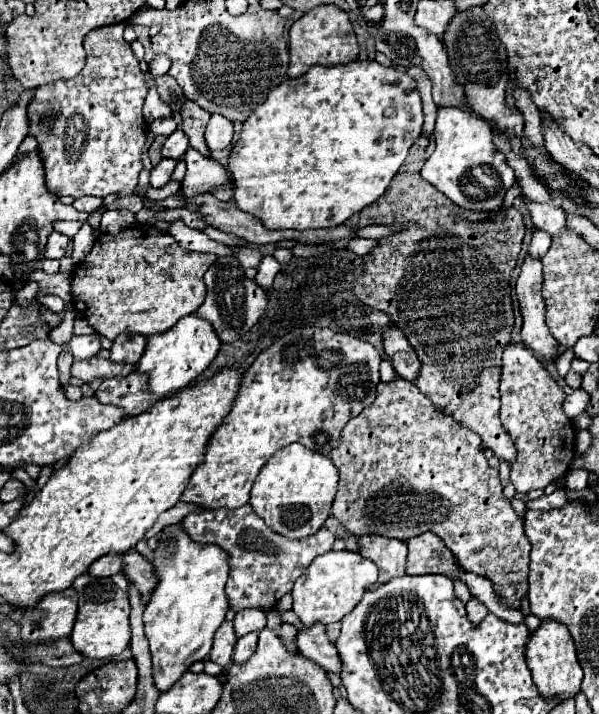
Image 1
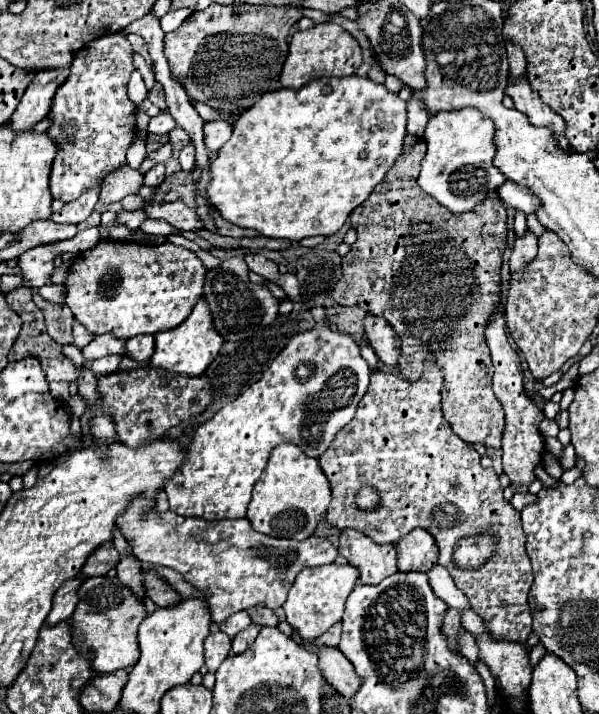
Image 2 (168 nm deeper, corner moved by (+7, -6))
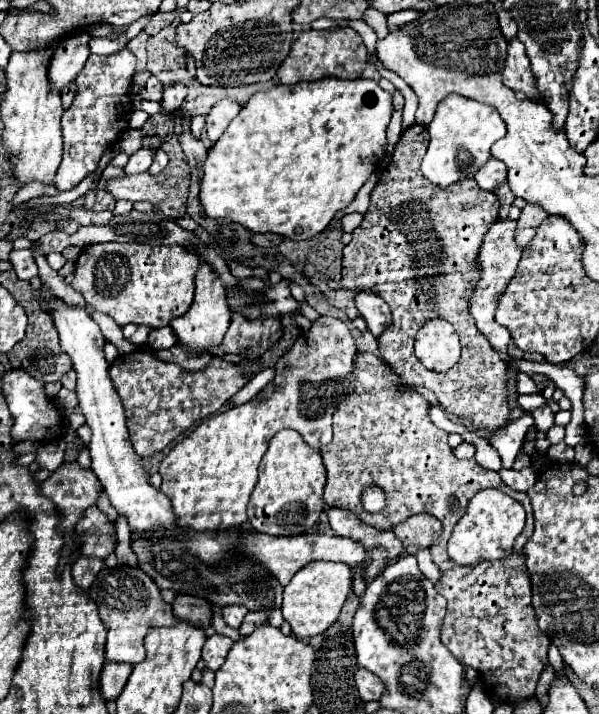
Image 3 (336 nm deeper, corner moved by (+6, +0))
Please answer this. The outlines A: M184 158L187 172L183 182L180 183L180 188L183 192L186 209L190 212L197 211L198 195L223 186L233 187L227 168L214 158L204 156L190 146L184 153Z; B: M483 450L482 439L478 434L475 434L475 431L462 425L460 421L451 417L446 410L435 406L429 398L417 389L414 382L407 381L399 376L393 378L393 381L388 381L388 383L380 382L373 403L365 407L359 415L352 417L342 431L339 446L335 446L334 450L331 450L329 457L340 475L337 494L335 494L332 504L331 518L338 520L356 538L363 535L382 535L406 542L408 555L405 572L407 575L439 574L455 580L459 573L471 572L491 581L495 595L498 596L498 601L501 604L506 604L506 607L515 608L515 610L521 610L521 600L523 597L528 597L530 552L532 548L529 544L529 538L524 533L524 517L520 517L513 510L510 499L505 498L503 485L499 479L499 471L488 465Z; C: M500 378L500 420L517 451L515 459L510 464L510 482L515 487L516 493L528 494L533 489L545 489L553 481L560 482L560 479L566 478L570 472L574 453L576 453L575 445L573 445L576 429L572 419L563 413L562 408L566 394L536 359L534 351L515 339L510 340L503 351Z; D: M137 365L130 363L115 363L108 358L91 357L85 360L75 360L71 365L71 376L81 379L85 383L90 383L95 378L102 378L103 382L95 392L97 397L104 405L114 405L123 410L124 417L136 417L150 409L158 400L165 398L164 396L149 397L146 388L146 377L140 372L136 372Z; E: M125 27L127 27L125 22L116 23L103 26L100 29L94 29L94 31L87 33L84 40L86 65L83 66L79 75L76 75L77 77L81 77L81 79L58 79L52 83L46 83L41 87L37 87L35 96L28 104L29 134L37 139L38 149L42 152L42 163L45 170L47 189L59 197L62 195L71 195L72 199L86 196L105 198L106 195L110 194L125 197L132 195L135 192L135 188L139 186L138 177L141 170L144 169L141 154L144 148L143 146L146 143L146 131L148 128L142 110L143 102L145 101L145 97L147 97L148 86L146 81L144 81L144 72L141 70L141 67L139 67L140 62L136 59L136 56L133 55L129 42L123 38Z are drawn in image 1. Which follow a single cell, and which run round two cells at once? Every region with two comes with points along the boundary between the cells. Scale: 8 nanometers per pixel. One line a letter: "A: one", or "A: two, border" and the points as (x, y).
A: one
B: two, border (405, 541), (425, 531), (434, 532), (445, 544), (462, 571)
C: one
D: two, border (135, 372), (131, 372), (124, 377), (110, 377), (103, 380)
E: one

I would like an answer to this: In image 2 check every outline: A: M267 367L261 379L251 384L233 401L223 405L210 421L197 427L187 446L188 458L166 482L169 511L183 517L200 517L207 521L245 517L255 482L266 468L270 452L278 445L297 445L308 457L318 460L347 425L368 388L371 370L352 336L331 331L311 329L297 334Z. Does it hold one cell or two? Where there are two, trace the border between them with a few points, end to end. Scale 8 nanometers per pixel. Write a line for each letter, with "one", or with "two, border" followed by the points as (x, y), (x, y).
A: one

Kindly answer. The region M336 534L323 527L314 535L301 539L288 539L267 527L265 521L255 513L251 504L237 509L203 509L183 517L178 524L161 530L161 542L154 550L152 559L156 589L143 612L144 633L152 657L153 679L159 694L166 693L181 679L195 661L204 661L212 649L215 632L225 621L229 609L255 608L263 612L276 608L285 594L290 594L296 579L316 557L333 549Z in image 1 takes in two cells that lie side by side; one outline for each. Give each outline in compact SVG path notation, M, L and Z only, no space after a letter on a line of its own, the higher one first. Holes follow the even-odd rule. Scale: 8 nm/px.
M251 504L237 509L193 511L178 524L194 543L211 544L227 553L229 573L225 593L229 609L236 612L247 608L263 612L275 609L279 600L290 594L296 579L305 573L311 562L322 553L332 551L336 539L336 534L326 527L308 537L288 539L269 529Z
M179 524L161 530L161 542L152 559L156 589L143 612L144 633L152 657L153 679L159 694L166 693L195 661L204 661L215 632L225 621L229 605L225 593L228 555L220 547L191 541Z

